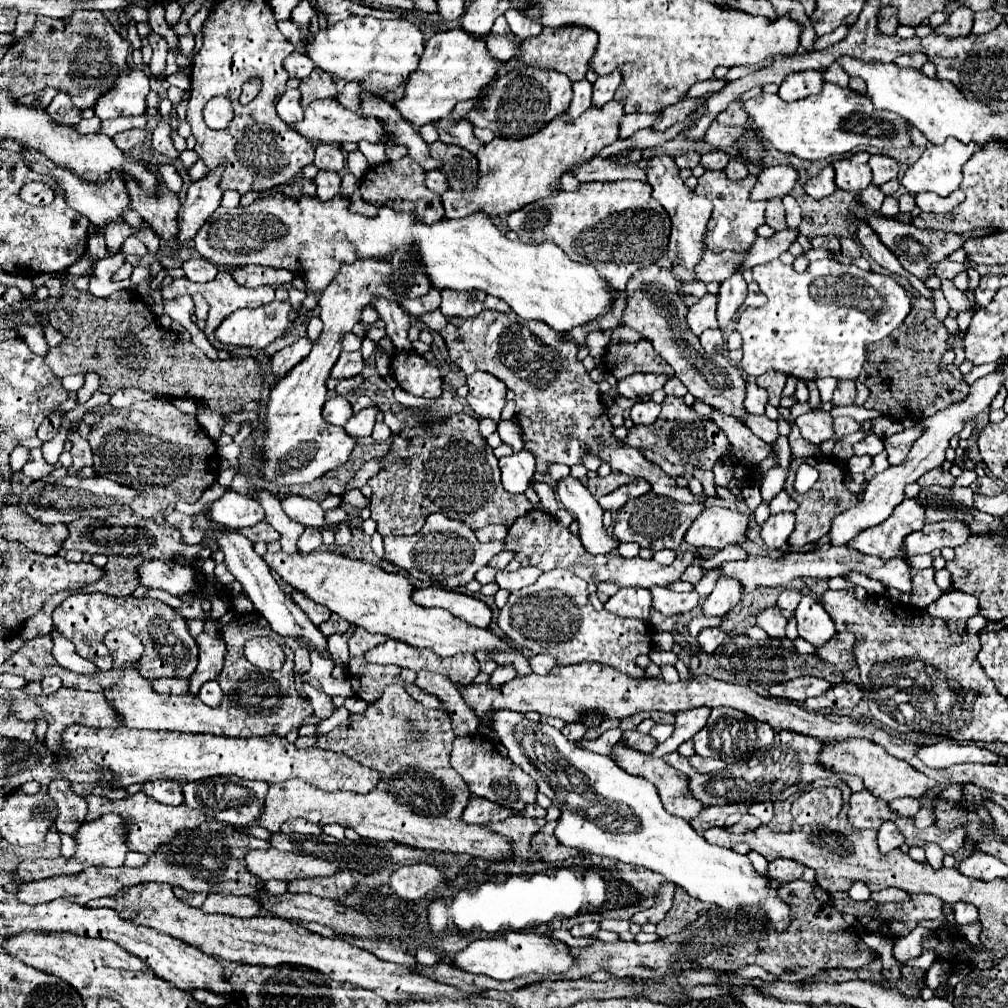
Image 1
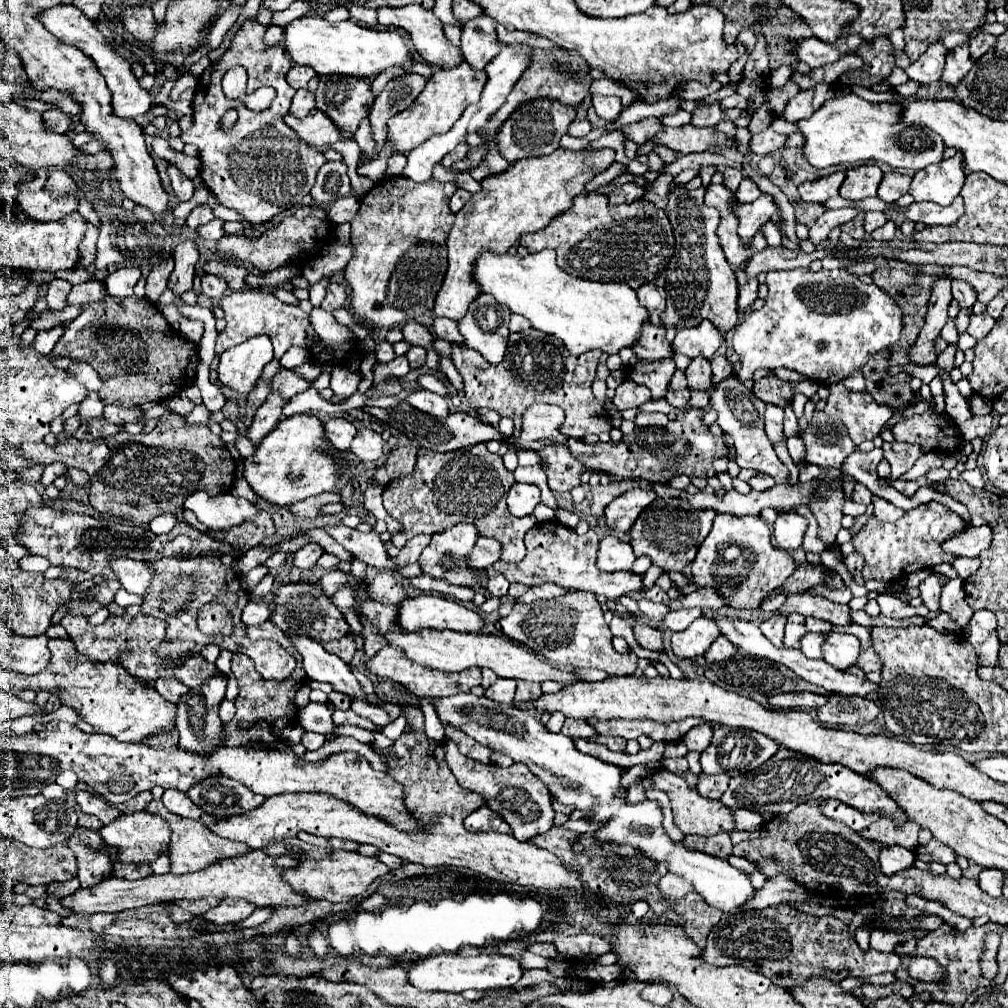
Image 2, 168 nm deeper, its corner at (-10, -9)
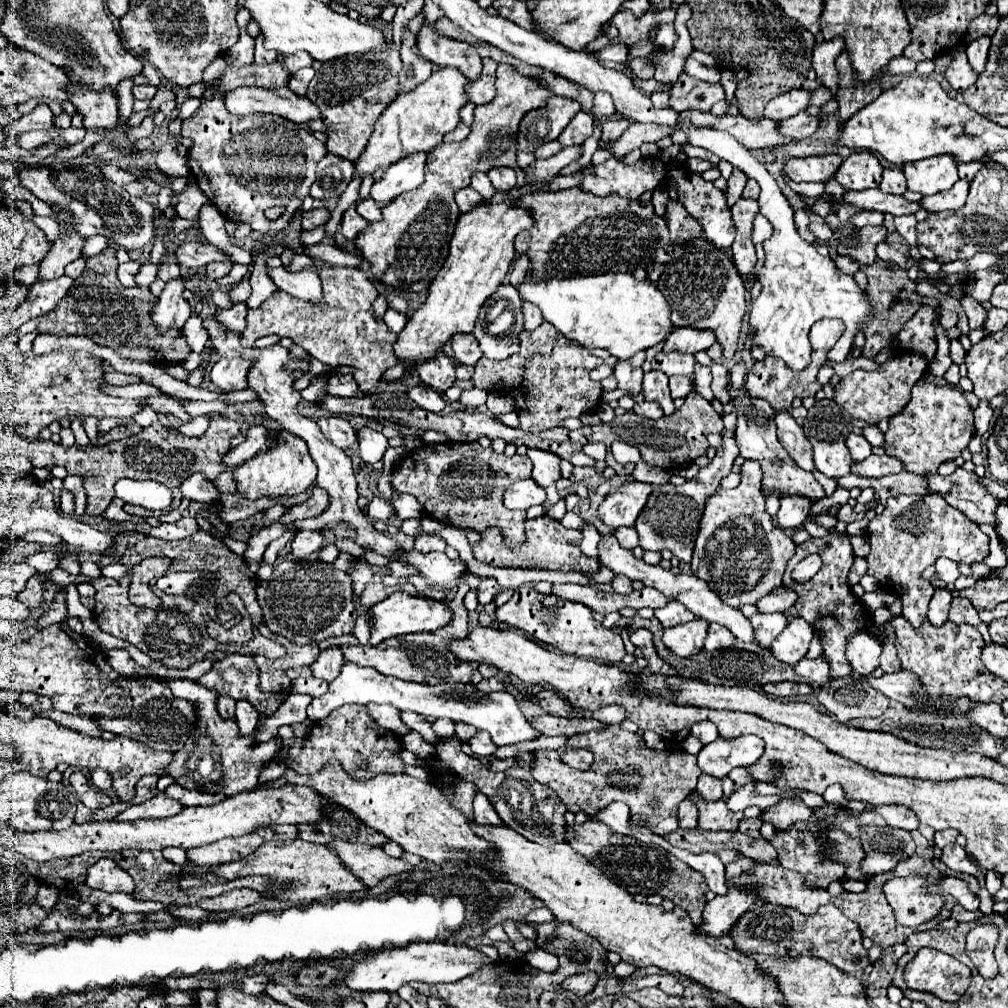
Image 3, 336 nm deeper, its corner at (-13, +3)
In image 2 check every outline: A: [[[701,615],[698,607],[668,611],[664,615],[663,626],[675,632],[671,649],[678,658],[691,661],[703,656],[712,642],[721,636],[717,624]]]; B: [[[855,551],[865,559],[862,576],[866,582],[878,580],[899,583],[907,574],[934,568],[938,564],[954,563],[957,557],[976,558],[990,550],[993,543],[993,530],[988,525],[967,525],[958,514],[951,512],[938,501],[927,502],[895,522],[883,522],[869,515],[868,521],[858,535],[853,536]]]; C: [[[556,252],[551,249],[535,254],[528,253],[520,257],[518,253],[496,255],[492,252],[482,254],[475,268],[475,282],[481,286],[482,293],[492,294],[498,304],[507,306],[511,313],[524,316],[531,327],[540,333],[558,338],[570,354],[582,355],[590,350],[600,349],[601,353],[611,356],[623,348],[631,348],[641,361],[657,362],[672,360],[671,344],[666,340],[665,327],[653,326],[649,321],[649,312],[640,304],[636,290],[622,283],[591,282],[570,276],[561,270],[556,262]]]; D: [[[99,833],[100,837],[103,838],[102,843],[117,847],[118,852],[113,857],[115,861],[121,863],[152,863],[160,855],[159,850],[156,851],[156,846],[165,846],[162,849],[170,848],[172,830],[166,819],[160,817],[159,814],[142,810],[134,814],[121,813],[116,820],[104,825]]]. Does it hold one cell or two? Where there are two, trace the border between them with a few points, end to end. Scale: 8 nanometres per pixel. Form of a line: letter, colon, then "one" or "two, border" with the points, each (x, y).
A: two, border (700, 616), (690, 625), (675, 632)
B: two, border (967, 525), (961, 532), (950, 537), (942, 545), (949, 553), (957, 556)
C: two, border (648, 320), (642, 326), (640, 338), (634, 349)
D: one

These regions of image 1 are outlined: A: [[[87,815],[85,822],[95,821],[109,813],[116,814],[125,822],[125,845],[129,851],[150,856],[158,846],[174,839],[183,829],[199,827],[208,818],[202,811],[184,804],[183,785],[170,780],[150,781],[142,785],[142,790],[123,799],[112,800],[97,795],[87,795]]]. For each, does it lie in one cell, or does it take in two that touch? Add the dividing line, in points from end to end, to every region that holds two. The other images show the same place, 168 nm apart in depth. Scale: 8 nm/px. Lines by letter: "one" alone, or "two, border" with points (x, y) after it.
A: two, border (140, 791), (166, 804), (175, 805), (183, 802)

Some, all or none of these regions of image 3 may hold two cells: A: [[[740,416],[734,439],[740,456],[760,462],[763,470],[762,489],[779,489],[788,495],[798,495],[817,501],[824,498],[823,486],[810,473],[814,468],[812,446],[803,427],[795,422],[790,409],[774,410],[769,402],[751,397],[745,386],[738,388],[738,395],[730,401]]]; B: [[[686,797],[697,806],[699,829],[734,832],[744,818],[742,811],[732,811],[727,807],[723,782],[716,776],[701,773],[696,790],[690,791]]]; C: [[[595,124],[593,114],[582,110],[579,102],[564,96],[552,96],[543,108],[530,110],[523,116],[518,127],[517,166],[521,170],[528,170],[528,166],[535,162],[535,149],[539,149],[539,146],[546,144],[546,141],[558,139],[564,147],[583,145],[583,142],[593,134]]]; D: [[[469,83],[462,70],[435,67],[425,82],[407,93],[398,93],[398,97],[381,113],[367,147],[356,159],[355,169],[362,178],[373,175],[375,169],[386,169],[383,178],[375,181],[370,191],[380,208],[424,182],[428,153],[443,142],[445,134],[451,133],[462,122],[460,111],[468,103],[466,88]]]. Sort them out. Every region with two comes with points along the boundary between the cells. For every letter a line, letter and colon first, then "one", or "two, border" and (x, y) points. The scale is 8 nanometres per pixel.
A: two, border (776, 411), (773, 421), (778, 442), (802, 469), (809, 472)
B: two, border (696, 790), (705, 800), (723, 799)
C: two, border (581, 110), (568, 122), (557, 136), (558, 138)
D: two, border (427, 153), (411, 153), (400, 160), (390, 163), (385, 168)

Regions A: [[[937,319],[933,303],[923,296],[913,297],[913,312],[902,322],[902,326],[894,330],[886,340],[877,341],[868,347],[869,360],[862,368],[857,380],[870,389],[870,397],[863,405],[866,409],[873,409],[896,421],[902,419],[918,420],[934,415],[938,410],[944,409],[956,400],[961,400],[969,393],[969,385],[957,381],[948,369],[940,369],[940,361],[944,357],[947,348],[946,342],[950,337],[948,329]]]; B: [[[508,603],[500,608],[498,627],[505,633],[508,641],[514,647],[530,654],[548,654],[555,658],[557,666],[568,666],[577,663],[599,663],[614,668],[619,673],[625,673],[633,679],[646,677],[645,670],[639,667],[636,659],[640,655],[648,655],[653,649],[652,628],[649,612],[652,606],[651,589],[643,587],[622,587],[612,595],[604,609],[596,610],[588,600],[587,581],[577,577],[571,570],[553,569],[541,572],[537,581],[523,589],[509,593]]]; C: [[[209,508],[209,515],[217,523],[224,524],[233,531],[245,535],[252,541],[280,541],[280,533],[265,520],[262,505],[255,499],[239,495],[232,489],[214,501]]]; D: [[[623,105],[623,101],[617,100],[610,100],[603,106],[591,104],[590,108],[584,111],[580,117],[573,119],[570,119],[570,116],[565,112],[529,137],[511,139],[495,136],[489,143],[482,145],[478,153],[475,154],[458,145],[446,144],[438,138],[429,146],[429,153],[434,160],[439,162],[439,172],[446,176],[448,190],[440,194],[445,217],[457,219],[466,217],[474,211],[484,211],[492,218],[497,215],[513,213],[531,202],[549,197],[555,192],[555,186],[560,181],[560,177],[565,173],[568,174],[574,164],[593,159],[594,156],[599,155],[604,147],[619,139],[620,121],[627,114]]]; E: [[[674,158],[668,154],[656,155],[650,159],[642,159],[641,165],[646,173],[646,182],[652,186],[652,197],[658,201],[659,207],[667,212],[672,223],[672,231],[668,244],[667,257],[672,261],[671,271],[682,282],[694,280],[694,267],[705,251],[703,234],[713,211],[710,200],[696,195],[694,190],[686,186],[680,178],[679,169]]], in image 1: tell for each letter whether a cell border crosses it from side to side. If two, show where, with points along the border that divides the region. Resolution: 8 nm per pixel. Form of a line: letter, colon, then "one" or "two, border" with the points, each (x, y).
A: one
B: two, border (604, 609), (620, 616), (639, 617), (648, 623)
C: two, border (264, 520), (257, 525), (237, 528), (235, 530)
D: two, border (475, 154), (479, 169), (476, 187), (472, 191), (452, 191), (448, 189)
E: one

